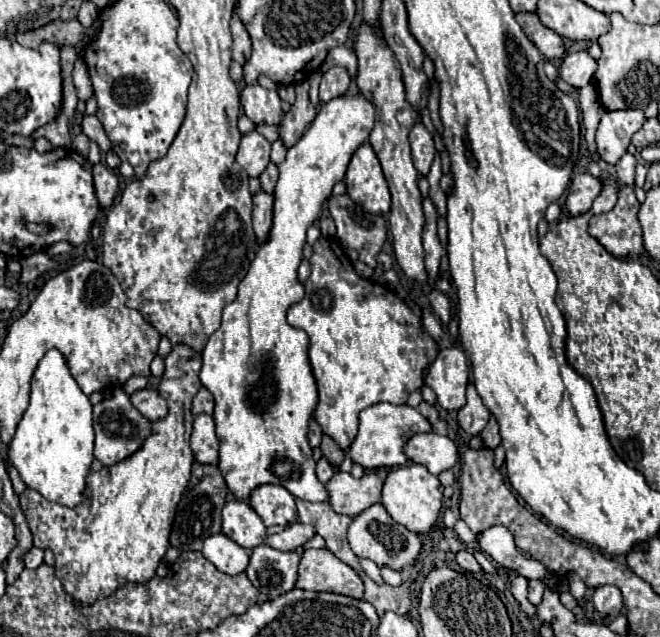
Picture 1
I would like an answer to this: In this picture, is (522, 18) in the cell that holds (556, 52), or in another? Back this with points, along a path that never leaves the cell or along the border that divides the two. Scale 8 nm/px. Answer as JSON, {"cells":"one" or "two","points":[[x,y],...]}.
{"cells":"one","points":[[539,34]]}

